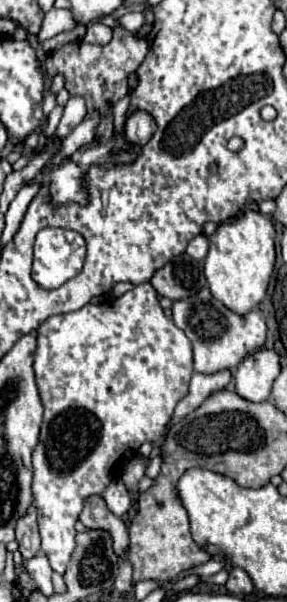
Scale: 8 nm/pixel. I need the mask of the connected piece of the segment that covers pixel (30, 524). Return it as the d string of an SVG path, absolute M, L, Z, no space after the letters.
M34 506L28 510L28 514L24 518L18 520L16 542L18 542L18 550L22 552L24 560L30 560L40 552L40 534L38 534Z

